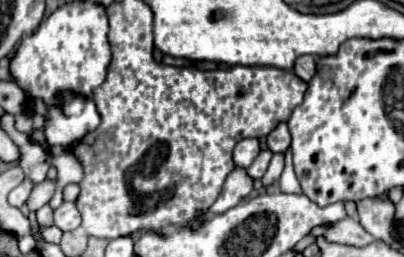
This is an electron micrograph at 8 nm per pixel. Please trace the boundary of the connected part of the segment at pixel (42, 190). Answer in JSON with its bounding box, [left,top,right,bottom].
[27,181,55,211]

